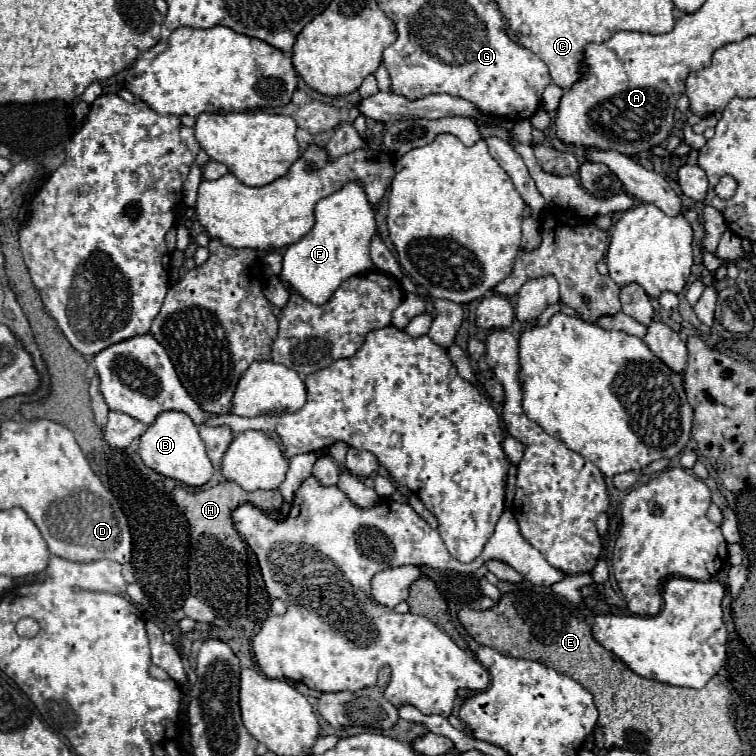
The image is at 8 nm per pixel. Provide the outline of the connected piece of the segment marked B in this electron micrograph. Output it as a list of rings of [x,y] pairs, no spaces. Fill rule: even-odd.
[[[164,412],[156,418],[154,424],[146,428],[146,432],[140,436],[138,454],[142,462],[152,468],[154,472],[174,478],[186,486],[204,486],[212,478],[212,464],[206,456],[204,442],[198,436],[198,428],[184,412]]]

